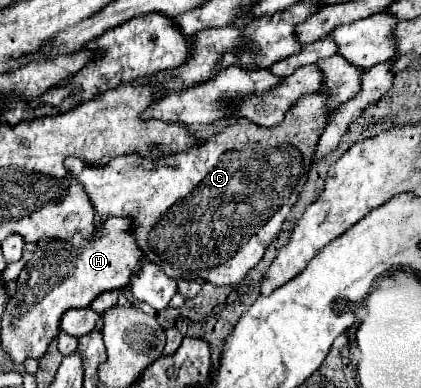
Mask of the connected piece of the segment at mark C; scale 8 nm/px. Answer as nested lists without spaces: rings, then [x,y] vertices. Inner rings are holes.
[[[306,94],[286,112],[284,120],[272,128],[262,128],[246,118],[228,124],[200,146],[168,154],[150,162],[138,154],[118,156],[106,166],[88,166],[80,158],[66,158],[64,166],[74,172],[86,188],[100,220],[108,216],[134,218],[134,236],[146,258],[158,264],[170,278],[204,280],[210,284],[238,284],[262,258],[266,246],[282,228],[284,218],[300,196],[312,166],[316,144],[328,122],[326,94]]]

